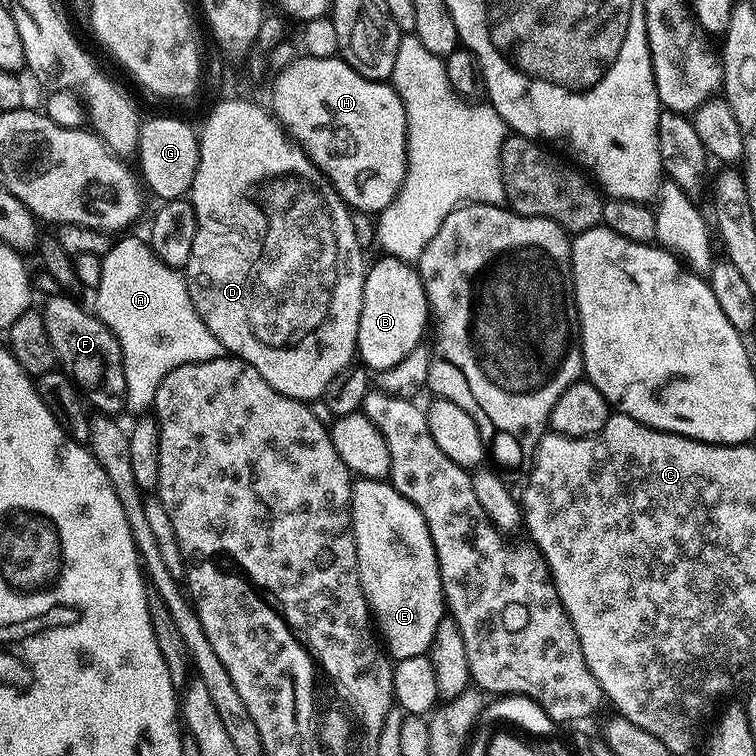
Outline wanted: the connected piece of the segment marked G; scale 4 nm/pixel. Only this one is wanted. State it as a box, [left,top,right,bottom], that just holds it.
[139,116,200,201]

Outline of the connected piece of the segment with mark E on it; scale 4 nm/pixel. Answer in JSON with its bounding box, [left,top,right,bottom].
[352,479,446,661]

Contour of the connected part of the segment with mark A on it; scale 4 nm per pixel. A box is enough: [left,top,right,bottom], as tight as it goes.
[94,234,225,416]

